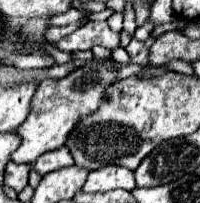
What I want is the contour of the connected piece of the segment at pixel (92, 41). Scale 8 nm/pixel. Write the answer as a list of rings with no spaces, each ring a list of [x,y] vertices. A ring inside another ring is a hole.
[[[90,21],[72,35],[68,35],[68,39],[62,39],[56,47],[62,51],[78,51],[78,49],[92,49],[94,45],[114,49],[120,45],[120,37],[108,27],[106,21]]]

